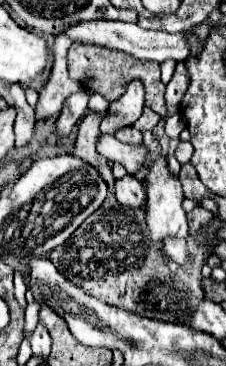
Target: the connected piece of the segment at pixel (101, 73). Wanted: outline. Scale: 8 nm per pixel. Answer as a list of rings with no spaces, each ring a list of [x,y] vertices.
[[[72,44],[68,48],[68,72],[70,78],[78,80],[84,88],[102,94],[108,102],[118,100],[124,90],[126,84],[130,80],[142,80],[144,88],[146,88],[146,106],[152,108],[154,112],[144,112],[138,120],[136,120],[136,128],[150,130],[154,128],[154,124],[158,124],[160,116],[166,118],[166,106],[164,106],[164,84],[160,80],[160,64],[156,62],[144,62],[144,60],[136,60],[130,54],[120,54],[120,50],[108,50],[108,48],[98,48],[98,46],[84,46],[84,44]]]

